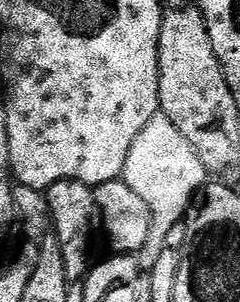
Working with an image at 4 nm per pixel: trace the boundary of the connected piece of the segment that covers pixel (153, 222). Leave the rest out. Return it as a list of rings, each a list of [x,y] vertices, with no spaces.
[[[159,114],[150,119],[148,126],[140,130],[136,142],[132,142],[121,179],[132,190],[136,190],[140,198],[144,198],[150,211],[150,233],[144,256],[147,256],[147,261],[153,262],[166,244],[168,230],[183,223],[198,189],[207,183],[208,173],[200,158],[196,158],[196,150],[188,146],[184,134],[180,134],[176,126],[169,124],[165,116]]]

